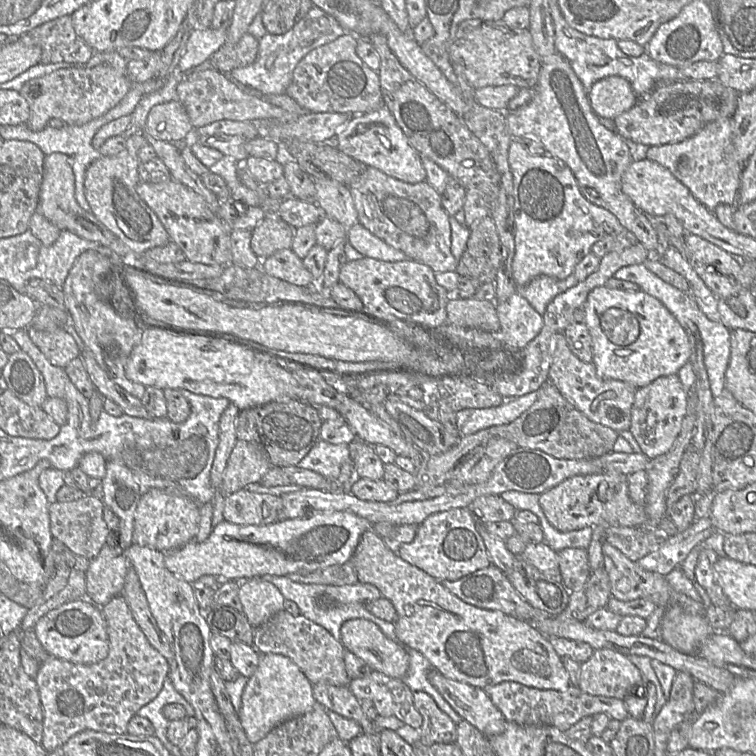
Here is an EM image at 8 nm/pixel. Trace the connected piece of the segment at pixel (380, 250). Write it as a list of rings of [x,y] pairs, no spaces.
[[[360,223],[348,229],[347,240],[359,253],[366,257],[387,262],[409,259],[404,252],[388,245]]]

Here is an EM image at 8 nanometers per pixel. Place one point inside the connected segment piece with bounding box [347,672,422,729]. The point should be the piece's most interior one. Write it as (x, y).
(391, 697)

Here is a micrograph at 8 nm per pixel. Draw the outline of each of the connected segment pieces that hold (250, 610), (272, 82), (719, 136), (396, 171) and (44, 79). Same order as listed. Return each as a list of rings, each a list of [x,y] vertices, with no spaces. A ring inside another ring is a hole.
[[[259,577],[244,581],[238,596],[243,613],[253,628],[283,611],[286,601],[274,584]]]
[[[313,5],[308,13],[285,34],[267,33],[259,39],[258,54],[252,64],[224,74],[228,74],[232,80],[250,86],[264,95],[286,94],[294,70],[302,58],[310,51],[347,33],[348,31],[333,16],[317,5]]]
[[[732,117],[719,118],[681,142],[644,148],[642,156],[669,169],[709,211],[719,204],[735,205],[745,165],[731,142],[732,122]]]
[[[384,105],[377,110],[352,116],[338,131],[333,143],[356,161],[388,176],[411,184],[426,181],[426,170],[420,154],[411,146],[393,114]]]
[[[99,64],[92,68],[58,69],[27,81],[20,90],[30,108],[26,125],[32,131],[41,131],[48,126],[52,118],[59,118],[69,125],[83,125],[115,107],[132,86],[127,69],[123,74],[108,64]]]

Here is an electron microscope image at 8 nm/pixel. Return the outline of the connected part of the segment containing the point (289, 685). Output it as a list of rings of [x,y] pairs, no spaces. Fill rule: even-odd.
[[[260,654],[257,667],[248,678],[238,710],[241,725],[249,742],[255,744],[276,726],[311,710],[317,704],[313,697],[312,686],[313,684],[289,658],[279,654]]]

